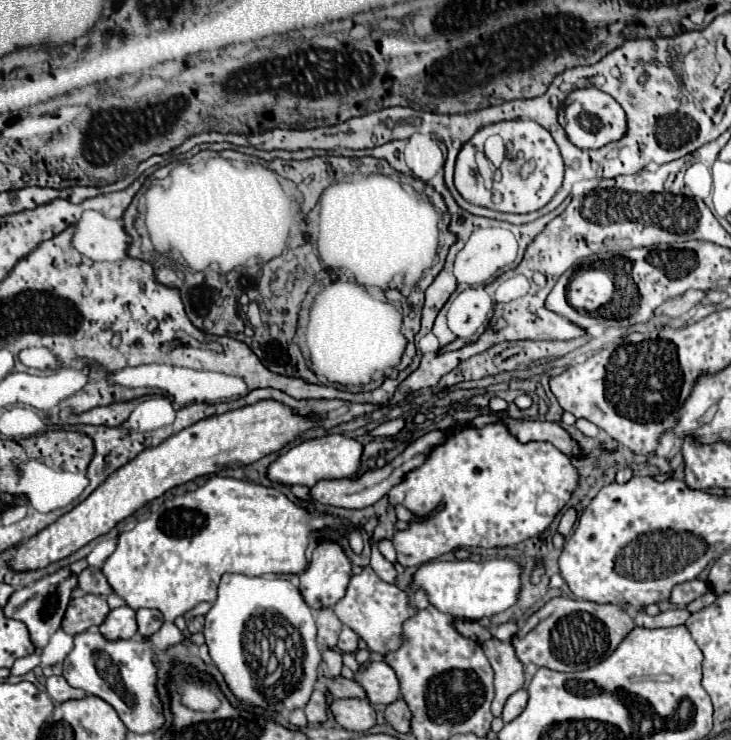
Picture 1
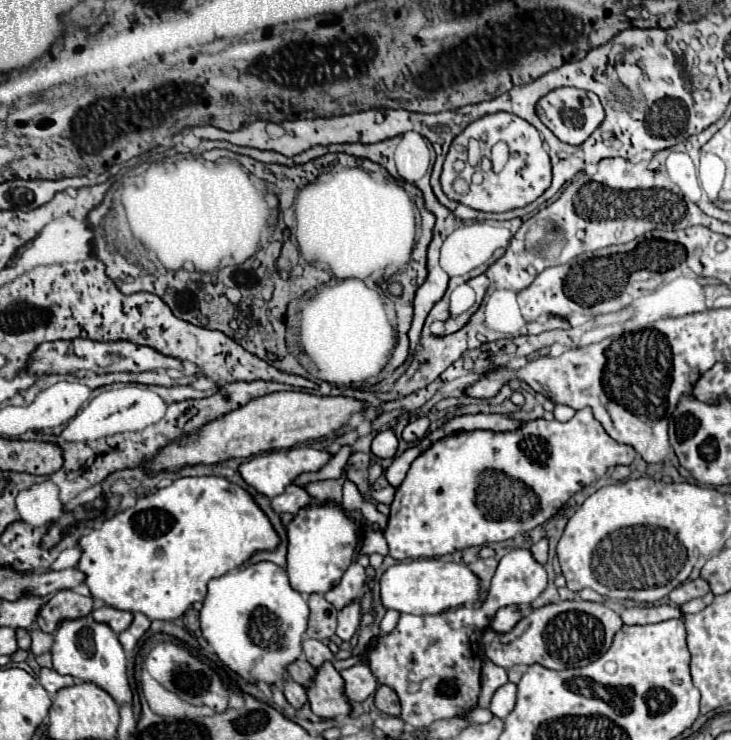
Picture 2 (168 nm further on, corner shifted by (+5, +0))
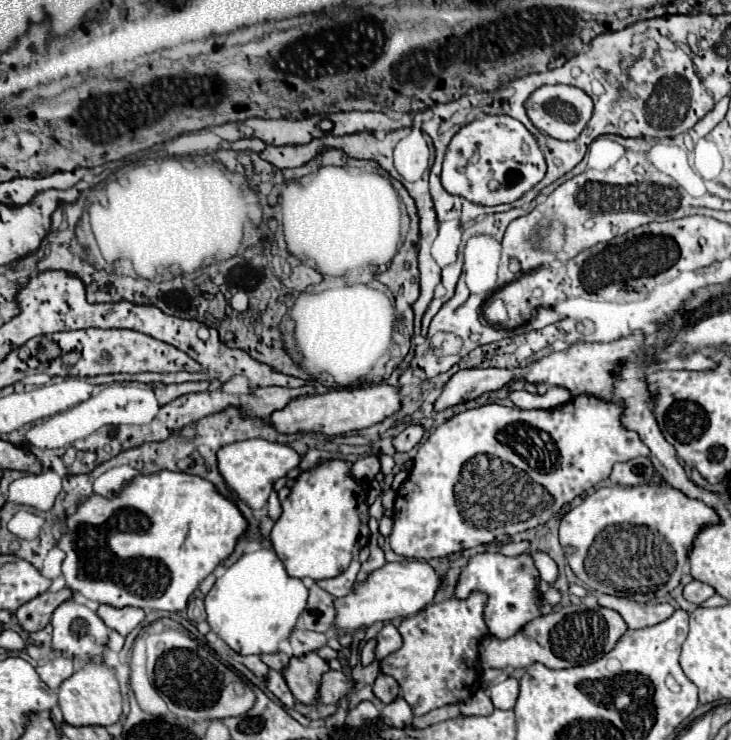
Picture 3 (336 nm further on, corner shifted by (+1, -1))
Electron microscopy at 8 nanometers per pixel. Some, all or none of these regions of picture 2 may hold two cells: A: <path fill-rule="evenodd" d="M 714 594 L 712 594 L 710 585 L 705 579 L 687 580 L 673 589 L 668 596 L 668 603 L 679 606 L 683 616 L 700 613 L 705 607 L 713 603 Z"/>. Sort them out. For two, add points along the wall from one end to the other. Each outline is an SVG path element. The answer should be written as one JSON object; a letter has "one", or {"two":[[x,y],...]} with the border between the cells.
{"A":{"two":[[710,592],[687,600],[679,606]]}}

